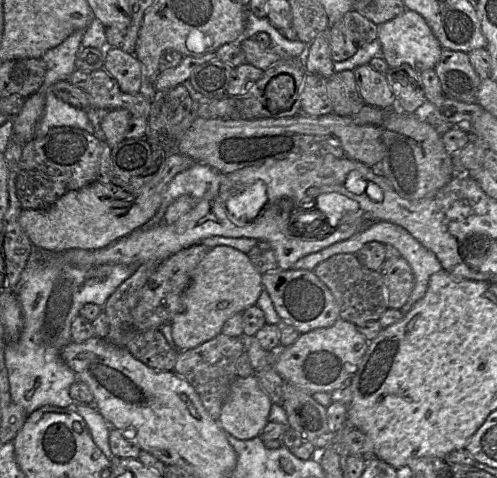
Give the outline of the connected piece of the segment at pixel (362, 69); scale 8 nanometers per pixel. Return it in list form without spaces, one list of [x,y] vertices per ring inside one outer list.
[[[369,63],[358,66],[353,72],[365,104],[382,109],[396,106],[395,97],[384,74],[376,71]]]

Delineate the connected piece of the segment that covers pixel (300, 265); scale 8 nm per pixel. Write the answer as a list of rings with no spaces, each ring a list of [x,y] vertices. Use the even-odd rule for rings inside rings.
[[[386,221],[374,222],[368,229],[353,235],[351,238],[334,243],[318,252],[308,254],[299,260],[297,260],[292,269],[306,269],[313,271],[314,268],[322,261],[330,258],[333,255],[341,253],[353,253],[358,252],[366,243],[377,241],[385,245],[390,244],[399,250],[401,256],[410,264],[414,277],[415,286],[406,302],[406,304],[400,309],[403,315],[407,314],[414,304],[419,301],[426,293],[430,277],[442,269],[442,265],[438,260],[434,252],[424,247],[417,239],[415,239],[406,229],[403,227]]]

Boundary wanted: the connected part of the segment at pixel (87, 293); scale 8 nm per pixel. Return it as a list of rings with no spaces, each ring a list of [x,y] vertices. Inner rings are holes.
[[[33,247],[15,287],[21,307],[22,329],[15,341],[7,342],[5,365],[10,394],[14,403],[29,415],[45,405],[70,408],[86,422],[94,443],[111,460],[111,427],[94,405],[78,404],[71,398],[70,386],[77,380],[74,371],[62,360],[61,350],[72,341],[70,327],[81,307],[93,303],[102,307],[114,290],[136,269],[126,264],[75,266],[66,263],[62,254],[46,253]]]

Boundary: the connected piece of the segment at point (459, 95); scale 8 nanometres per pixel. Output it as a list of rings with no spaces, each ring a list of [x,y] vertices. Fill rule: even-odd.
[[[442,49],[434,70],[445,97],[465,103],[477,101],[481,79],[471,65],[467,53]]]

